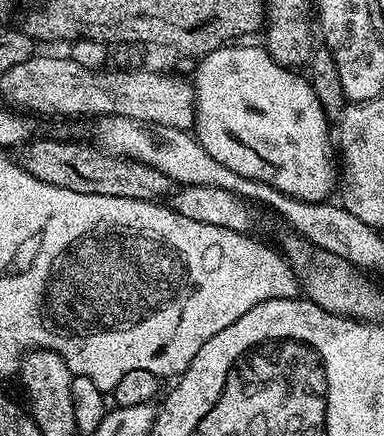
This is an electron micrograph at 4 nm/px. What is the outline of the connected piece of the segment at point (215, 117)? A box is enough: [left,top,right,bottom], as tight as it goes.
[195,44,338,202]

